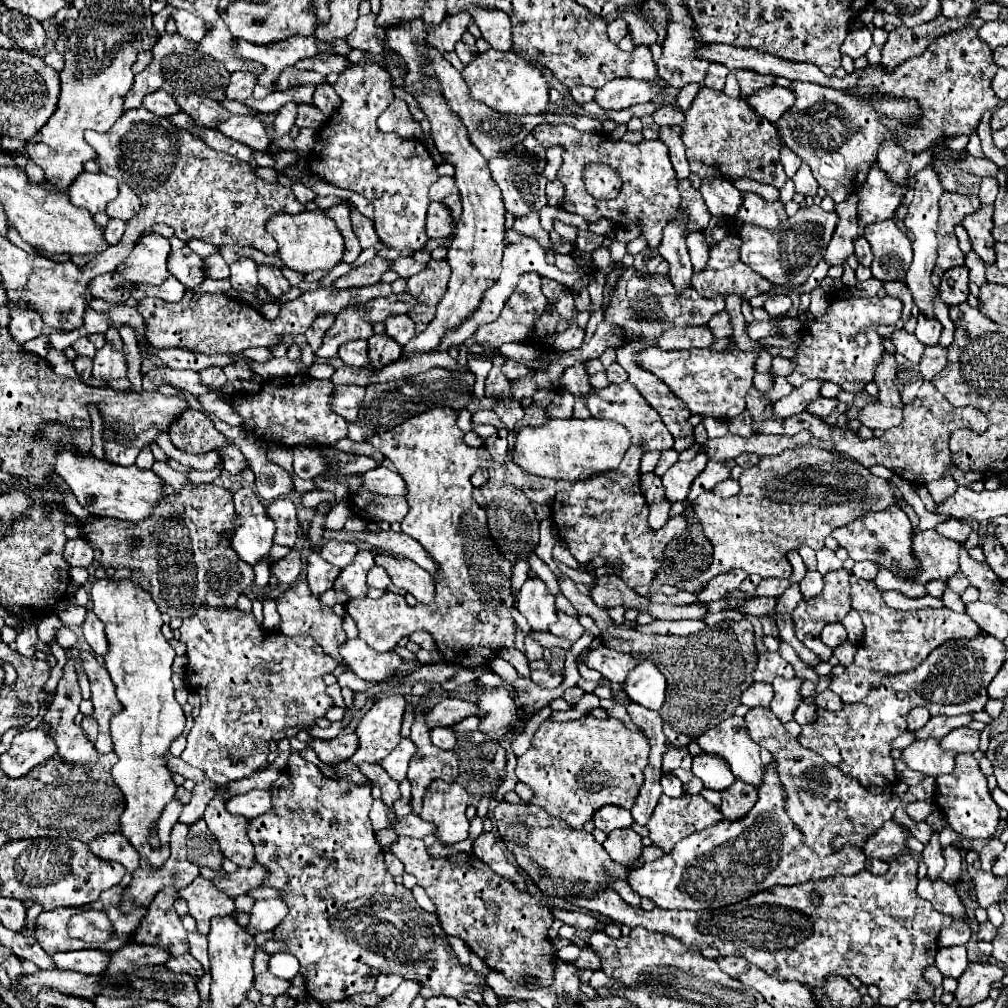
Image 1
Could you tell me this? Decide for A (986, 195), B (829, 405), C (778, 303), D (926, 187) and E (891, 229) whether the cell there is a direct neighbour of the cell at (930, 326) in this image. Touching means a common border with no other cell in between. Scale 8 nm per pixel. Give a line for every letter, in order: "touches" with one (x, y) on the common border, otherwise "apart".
A: apart
B: apart
C: apart
D: touches (926, 313)
E: apart

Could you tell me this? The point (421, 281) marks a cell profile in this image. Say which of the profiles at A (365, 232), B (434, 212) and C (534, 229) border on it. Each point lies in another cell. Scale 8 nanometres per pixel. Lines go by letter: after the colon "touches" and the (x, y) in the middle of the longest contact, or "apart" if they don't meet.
A: apart
B: apart
C: apart

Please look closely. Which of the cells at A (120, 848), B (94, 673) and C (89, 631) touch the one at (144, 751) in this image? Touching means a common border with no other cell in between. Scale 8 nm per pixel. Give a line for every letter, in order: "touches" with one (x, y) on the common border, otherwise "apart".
A: touches (130, 844)
B: touches (115, 695)
C: touches (104, 629)

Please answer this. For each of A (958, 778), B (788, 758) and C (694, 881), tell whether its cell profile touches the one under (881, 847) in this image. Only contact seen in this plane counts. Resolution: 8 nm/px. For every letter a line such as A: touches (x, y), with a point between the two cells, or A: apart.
A: apart
B: touches (874, 831)
C: touches (864, 853)

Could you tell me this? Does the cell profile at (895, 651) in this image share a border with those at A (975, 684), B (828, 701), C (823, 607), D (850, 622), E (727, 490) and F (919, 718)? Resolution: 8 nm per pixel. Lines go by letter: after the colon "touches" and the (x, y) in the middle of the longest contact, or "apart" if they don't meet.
A: touches (912, 669)
B: touches (836, 694)
C: touches (850, 591)
D: touches (862, 624)
E: apart
F: apart

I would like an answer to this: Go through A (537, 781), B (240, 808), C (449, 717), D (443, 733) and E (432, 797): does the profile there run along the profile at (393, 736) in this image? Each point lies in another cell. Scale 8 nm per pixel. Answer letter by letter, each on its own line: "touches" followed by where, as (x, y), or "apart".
A: apart
B: apart
C: apart
D: apart
E: apart

